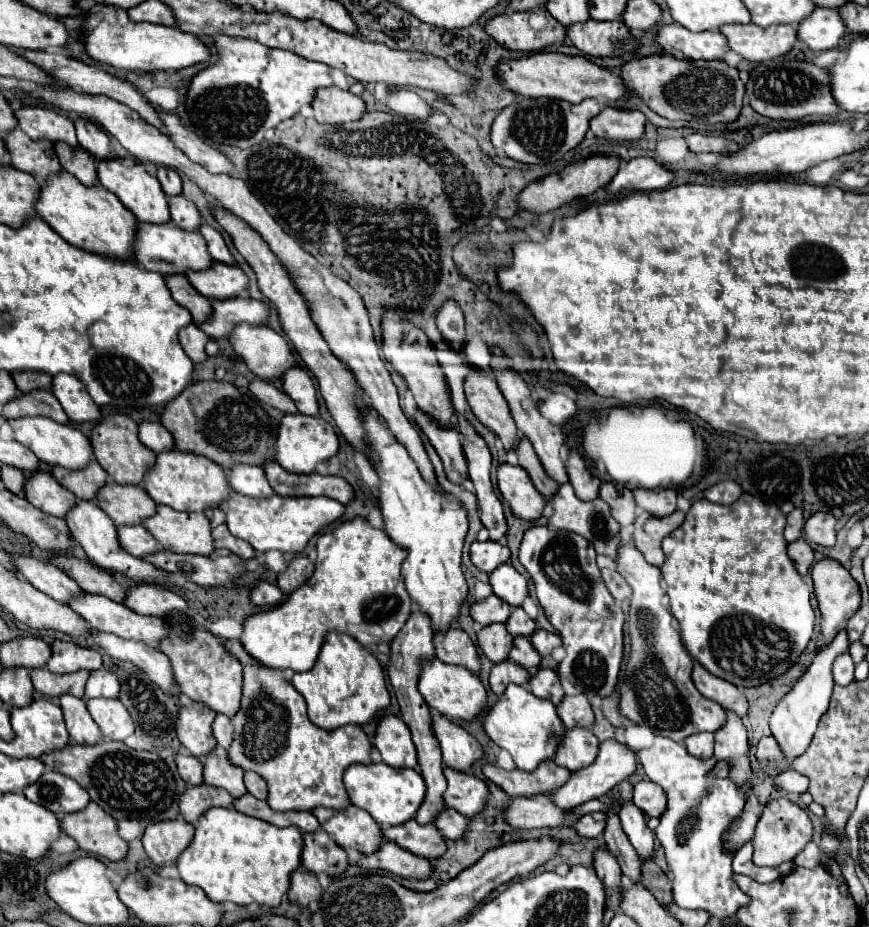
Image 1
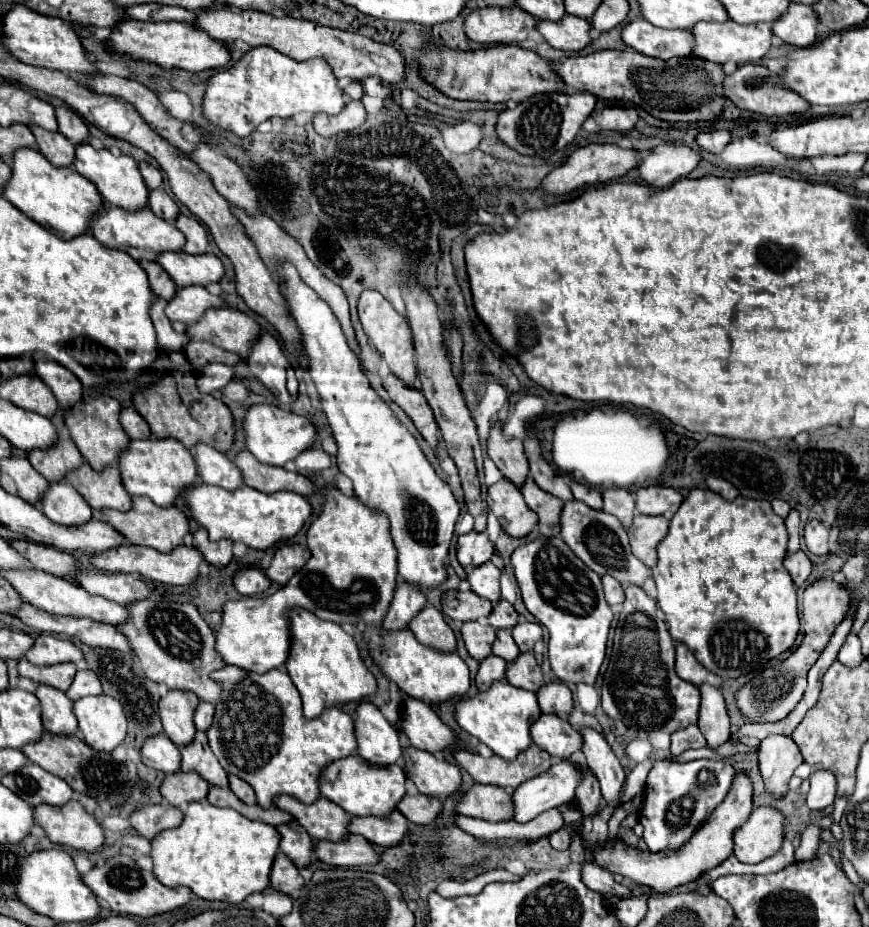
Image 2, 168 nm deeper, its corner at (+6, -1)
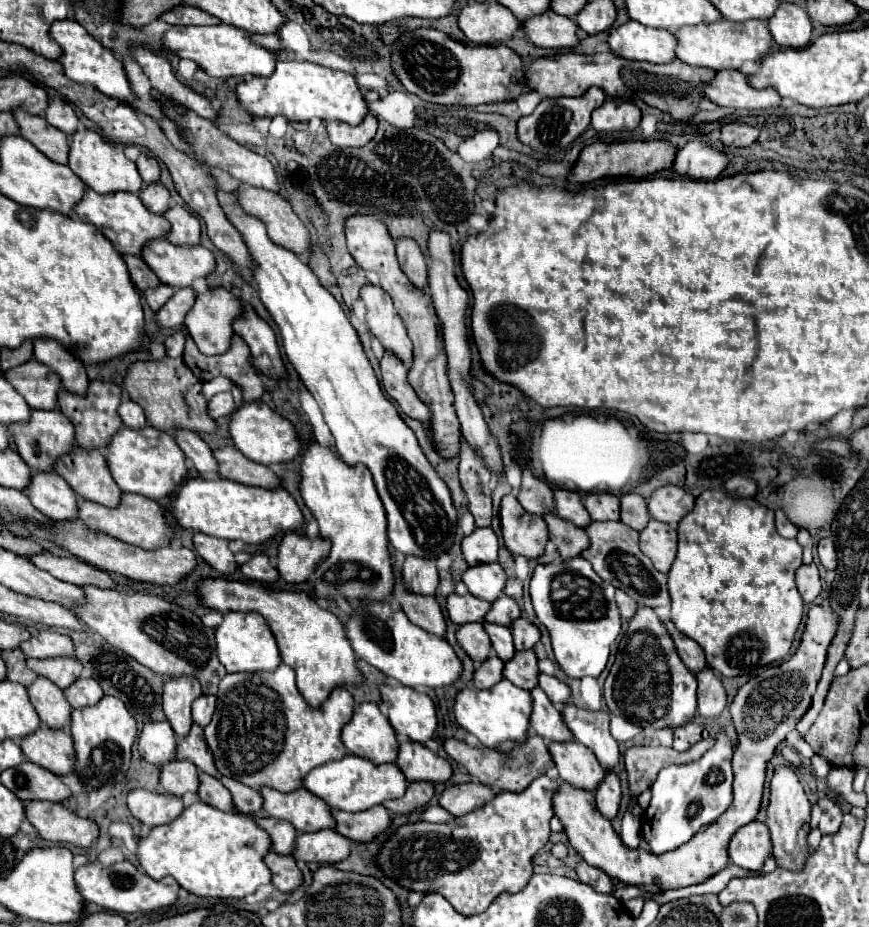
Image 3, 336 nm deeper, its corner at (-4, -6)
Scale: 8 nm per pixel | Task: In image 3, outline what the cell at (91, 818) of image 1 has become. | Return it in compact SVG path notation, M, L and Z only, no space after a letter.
M23 802L25 818L33 824L41 838L49 842L67 842L81 848L91 846L99 828L93 820L81 818L75 812L55 802Z

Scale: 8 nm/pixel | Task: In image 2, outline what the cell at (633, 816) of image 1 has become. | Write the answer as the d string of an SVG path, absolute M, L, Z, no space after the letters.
M583 727L581 735L583 735L583 755L587 759L587 767L599 779L605 803L613 805L615 809L621 807L623 805L621 789L625 783L625 771L619 759L613 755L605 737L595 729Z

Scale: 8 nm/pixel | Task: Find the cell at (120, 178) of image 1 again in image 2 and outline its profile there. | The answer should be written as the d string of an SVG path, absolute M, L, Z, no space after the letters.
M89 143L85 145L77 145L75 151L75 169L87 177L91 183L97 185L99 193L103 195L107 205L113 207L121 207L121 209L129 209L133 213L137 213L137 209L145 209L147 207L147 197L149 197L149 189L141 177L139 165L135 163L133 157L127 155L113 155L109 149L101 149L95 151Z

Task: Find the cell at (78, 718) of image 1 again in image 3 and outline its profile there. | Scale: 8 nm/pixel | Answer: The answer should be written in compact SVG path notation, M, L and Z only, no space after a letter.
M35 678L27 686L27 694L31 700L31 706L39 714L41 722L49 728L65 728L69 726L71 718L71 706L67 704L67 698L61 688L57 688L47 678Z

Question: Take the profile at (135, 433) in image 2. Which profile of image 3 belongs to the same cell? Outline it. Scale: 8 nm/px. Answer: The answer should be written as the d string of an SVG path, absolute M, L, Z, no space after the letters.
M127 400L119 406L119 416L121 416L123 424L129 428L143 428L145 426L145 414L143 414L141 406L137 406L131 400Z

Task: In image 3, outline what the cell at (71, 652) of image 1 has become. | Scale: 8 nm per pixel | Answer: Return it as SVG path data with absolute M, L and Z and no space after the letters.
M41 630L33 634L27 642L21 642L19 648L25 652L25 656L31 658L53 658L53 656L71 656L73 642L67 634Z

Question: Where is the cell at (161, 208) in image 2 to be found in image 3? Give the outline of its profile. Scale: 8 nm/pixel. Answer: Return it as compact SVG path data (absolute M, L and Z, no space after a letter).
M153 182L153 184L147 184L141 192L139 192L139 198L141 202L147 206L147 210L151 210L153 214L163 214L169 204L171 204L171 196L169 196L169 190L161 184L161 182Z

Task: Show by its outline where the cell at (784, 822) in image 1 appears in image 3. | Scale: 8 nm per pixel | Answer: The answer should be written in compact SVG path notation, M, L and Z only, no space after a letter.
M749 822L739 828L727 848L729 860L747 870L759 870L763 862L771 856L771 836L763 822Z

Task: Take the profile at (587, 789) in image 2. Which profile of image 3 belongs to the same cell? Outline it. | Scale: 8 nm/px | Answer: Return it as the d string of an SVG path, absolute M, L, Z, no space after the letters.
M551 742L549 744L549 752L553 756L553 762L559 770L559 776L577 786L577 788L585 788L585 790L595 790L603 776L605 770L599 766L595 754L591 754L591 750L587 750L587 746L579 744L579 742Z

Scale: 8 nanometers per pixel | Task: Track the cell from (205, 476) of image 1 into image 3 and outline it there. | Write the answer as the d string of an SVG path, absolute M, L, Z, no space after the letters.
M127 426L119 428L107 444L105 460L113 480L123 492L141 494L153 500L171 494L187 478L185 456L181 448L175 444L175 438L169 432L153 430L153 426L145 426L139 430L131 430Z

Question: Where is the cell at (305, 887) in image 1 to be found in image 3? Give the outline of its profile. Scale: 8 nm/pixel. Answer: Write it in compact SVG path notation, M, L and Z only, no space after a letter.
M269 852L265 856L265 864L271 870L271 884L281 892L293 892L303 884L303 874L295 864L293 856L279 856Z

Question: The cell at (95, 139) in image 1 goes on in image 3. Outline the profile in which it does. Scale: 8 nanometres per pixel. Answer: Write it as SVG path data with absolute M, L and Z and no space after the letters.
M63 98L49 100L49 106L45 110L45 120L69 136L77 130L77 124L79 124L79 118L77 118L73 106L69 102L65 102Z

